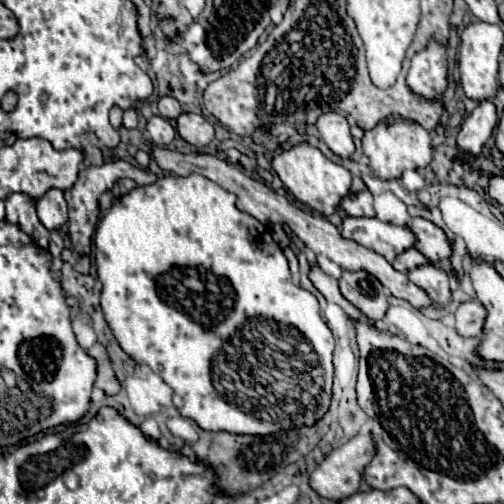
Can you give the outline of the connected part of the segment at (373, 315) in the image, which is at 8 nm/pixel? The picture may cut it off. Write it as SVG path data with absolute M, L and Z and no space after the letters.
M344 271L340 283L342 295L370 321L380 321L388 311L388 297L382 283L364 271Z

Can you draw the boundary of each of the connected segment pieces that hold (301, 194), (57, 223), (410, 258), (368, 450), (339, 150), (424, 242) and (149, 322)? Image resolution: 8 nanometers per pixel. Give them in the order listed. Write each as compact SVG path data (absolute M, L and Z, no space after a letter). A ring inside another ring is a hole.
M296 145L288 151L282 151L280 155L272 157L272 171L282 179L284 187L302 203L306 205L310 211L322 213L322 215L332 215L340 209L340 201L348 195L350 191L350 183L352 183L352 175L332 163L330 159L326 159L316 147L310 145Z
M58 189L48 191L42 199L38 199L36 211L38 211L42 225L48 231L62 229L68 223L68 207L66 207L66 201L64 201L64 193L58 191Z
M410 249L410 251L402 253L402 255L392 263L392 267L398 269L398 271L410 271L412 267L418 267L418 265L422 263L418 255L420 255L420 253L418 253L416 249Z
M356 435L346 445L334 449L312 471L310 487L326 499L340 501L354 495L360 487L362 469L374 455L374 443L370 435Z
M326 113L318 119L316 129L320 131L322 141L330 147L330 151L342 159L350 159L354 155L354 141L350 135L348 121L338 113Z
M414 217L412 223L410 223L410 229L412 233L416 235L418 243L416 243L416 249L422 251L428 259L432 261L440 261L440 259L448 259L454 251L454 243L446 237L446 233L434 225L432 221L428 219L422 219L422 217Z
M168 175L158 179L152 185L146 187L136 187L128 195L120 197L108 213L102 217L98 223L98 229L94 233L94 253L96 253L96 271L98 279L102 281L102 311L106 317L106 323L114 331L114 337L118 339L120 347L140 365L148 365L154 373L158 373L174 391L174 407L178 409L180 415L194 419L202 429L206 431L226 431L234 435L272 435L278 431L290 431L290 429L300 429L300 427L312 427L316 425L328 411L330 401L332 401L332 379L334 379L334 369L332 369L332 351L334 351L334 339L330 329L320 317L320 307L318 299L304 291L302 287L296 287L292 283L292 275L288 269L288 259L284 257L280 245L272 239L272 233L266 225L262 225L258 219L254 219L248 213L242 213L236 207L236 195L222 189L218 183L200 177L200 175L188 175L188 177L178 177L178 175ZM226 347L238 347L234 349L238 353L238 377L234 373L234 361L230 365L230 377L220 377L220 383L212 383L212 365L218 359L222 351L228 351Z

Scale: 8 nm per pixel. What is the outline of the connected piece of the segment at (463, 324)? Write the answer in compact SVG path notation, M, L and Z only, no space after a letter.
M466 301L456 311L456 331L462 337L480 337L486 309L478 301Z

